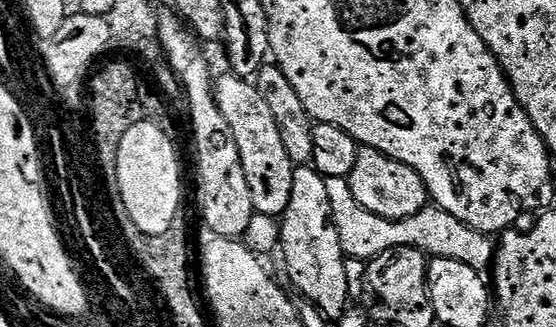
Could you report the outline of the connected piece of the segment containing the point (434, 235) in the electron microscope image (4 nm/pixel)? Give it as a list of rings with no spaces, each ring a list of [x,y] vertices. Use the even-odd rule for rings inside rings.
[[[329,178],[327,191],[330,194],[332,221],[338,227],[340,242],[349,258],[356,257],[369,261],[397,247],[414,247],[431,258],[458,259],[459,262],[464,262],[468,267],[483,273],[493,264],[495,258],[493,240],[487,234],[472,229],[435,205],[429,205],[418,215],[394,222],[382,219],[381,216],[376,216],[361,207],[353,199],[353,193],[347,182],[341,178]]]

